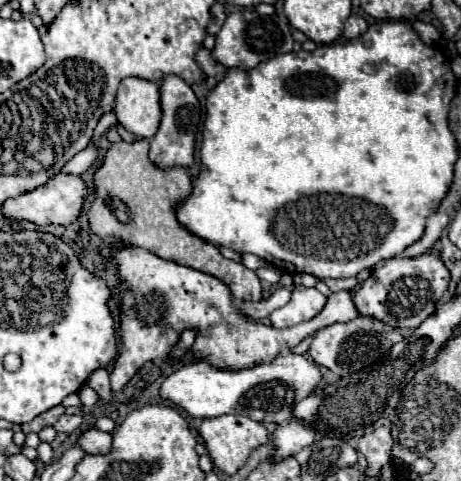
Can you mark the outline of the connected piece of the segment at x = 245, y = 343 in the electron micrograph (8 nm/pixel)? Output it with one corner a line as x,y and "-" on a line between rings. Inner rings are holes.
121,245
113,255
113,269
117,271
121,295
117,305
121,319
119,353
109,375
113,391
123,389
123,385
129,383
129,379
145,363
159,365
169,361
175,345
179,343
179,335
183,335
187,329
195,331
195,343
179,359
181,363
205,361
211,363
211,367
231,367
231,371
241,371
243,367
255,367
255,363
271,363
271,359
277,359
285,349
299,345
305,337
315,335
315,331
333,323
347,323
359,315
351,301
353,295
349,291
339,291
327,297
323,311
311,321
287,329
275,329
271,325
253,323
239,313
229,287
221,279
173,261
159,259
145,249

